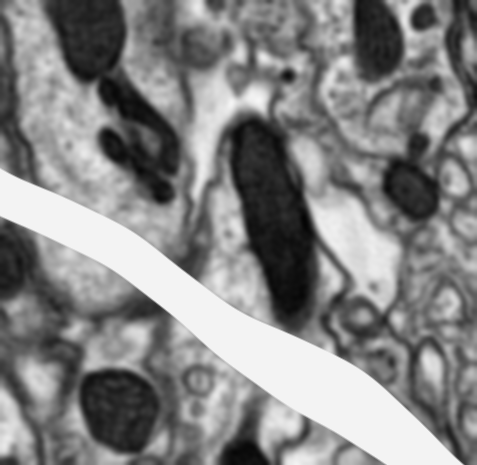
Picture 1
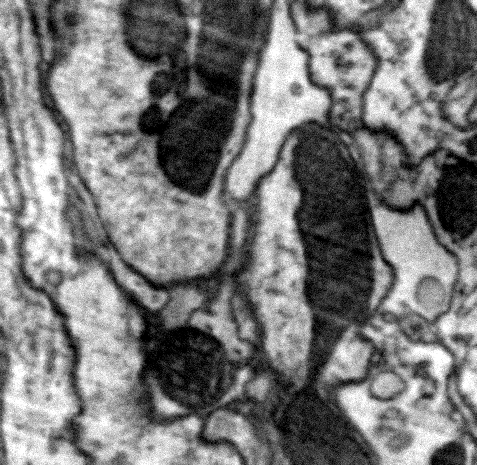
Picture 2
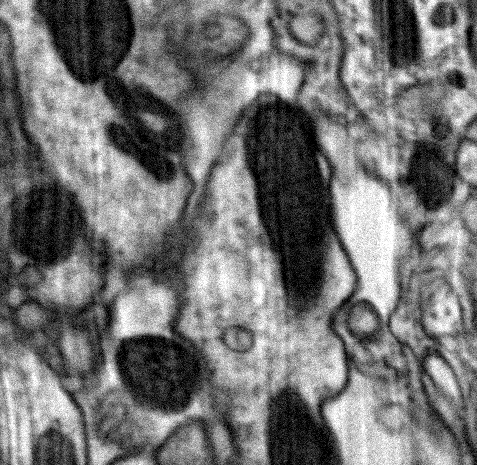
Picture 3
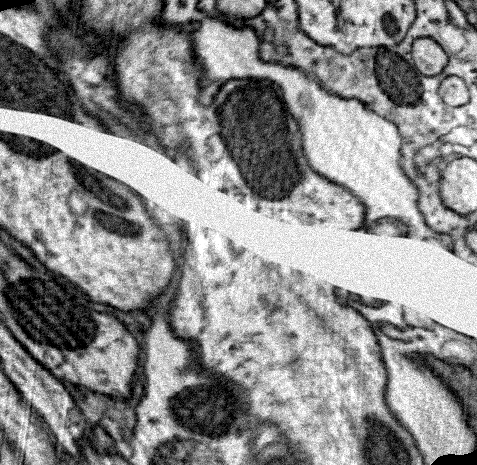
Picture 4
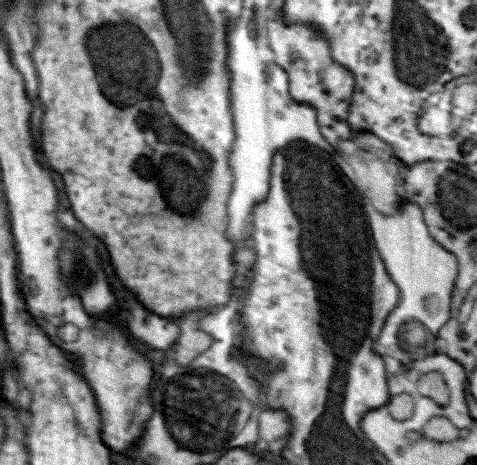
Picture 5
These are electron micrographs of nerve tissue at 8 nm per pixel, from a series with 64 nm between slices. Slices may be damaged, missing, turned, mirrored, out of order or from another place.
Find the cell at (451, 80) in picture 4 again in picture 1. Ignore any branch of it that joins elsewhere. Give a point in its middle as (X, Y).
(466, 223)

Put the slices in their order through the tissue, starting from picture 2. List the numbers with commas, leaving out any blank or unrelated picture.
2, 5, 1, 3, 4

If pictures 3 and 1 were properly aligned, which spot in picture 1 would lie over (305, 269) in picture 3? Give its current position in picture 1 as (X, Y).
(288, 270)

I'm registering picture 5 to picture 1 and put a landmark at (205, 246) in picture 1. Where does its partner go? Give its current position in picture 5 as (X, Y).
(246, 262)

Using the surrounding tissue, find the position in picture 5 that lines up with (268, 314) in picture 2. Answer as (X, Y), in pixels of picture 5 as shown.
(284, 352)

